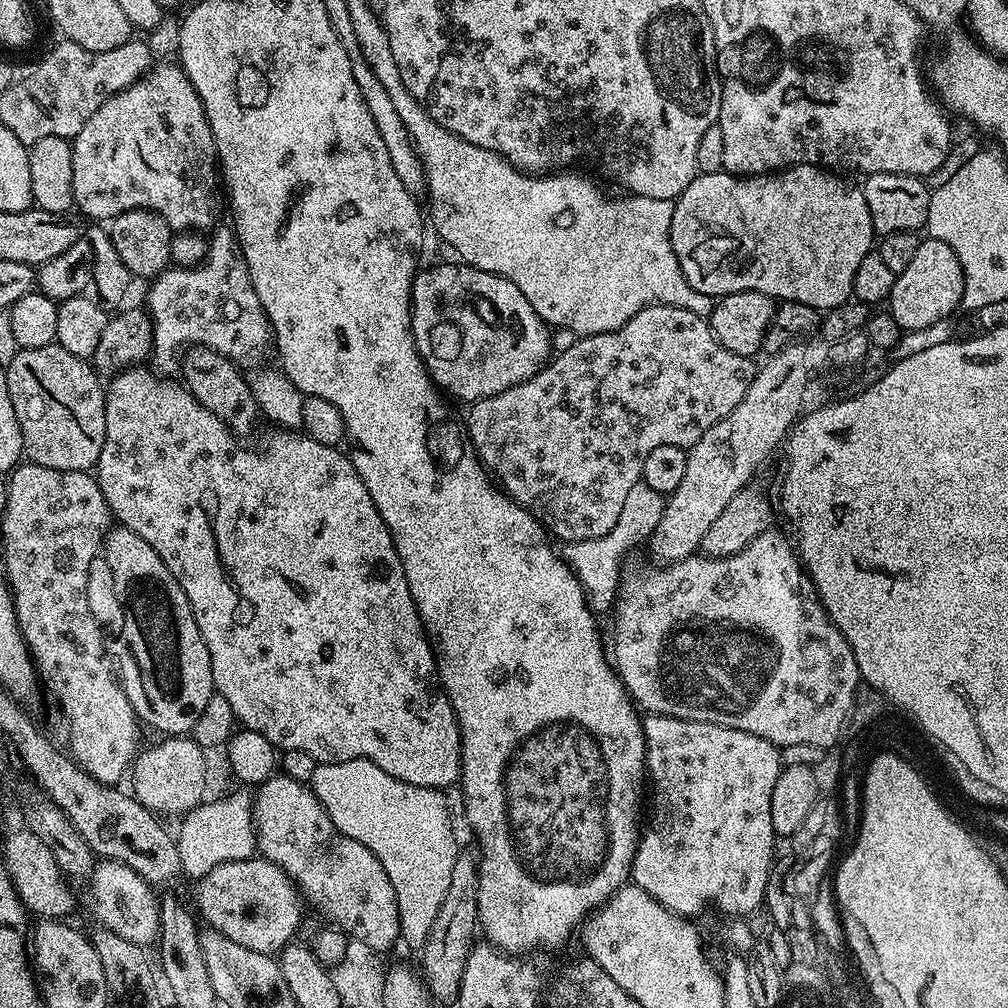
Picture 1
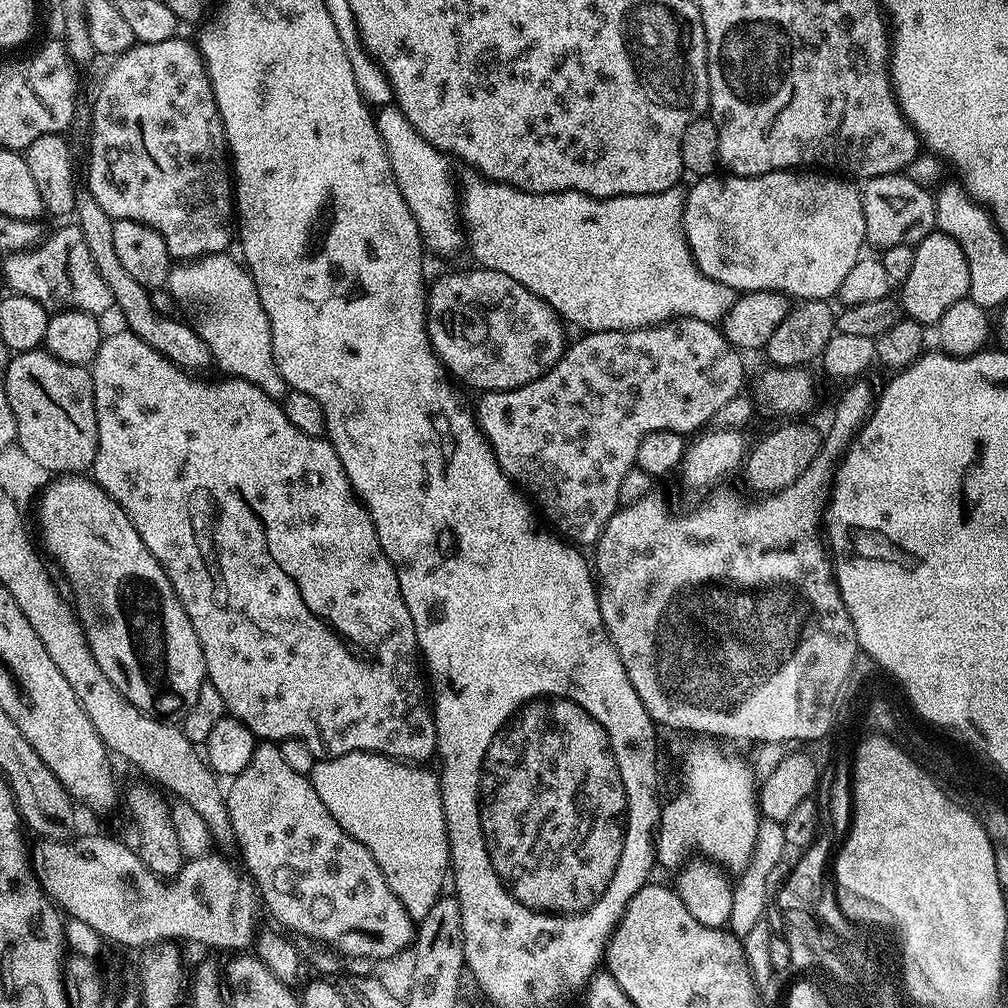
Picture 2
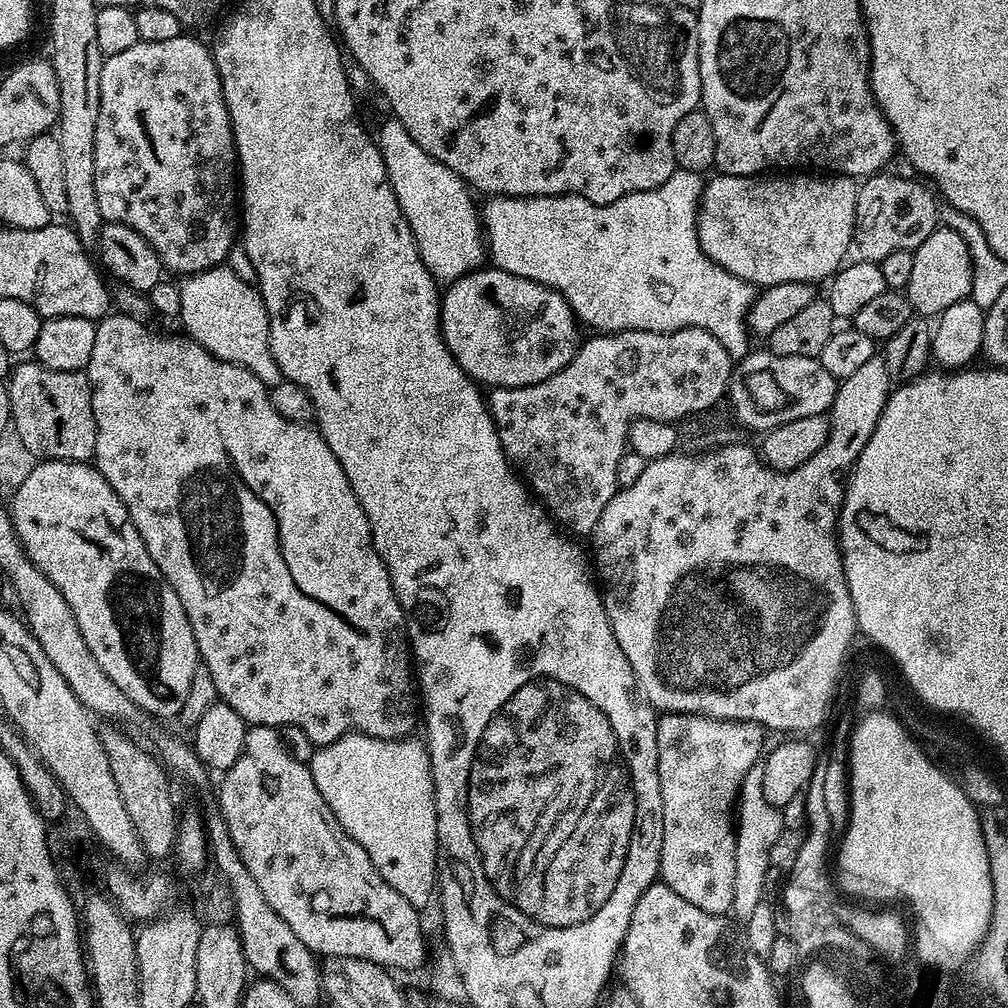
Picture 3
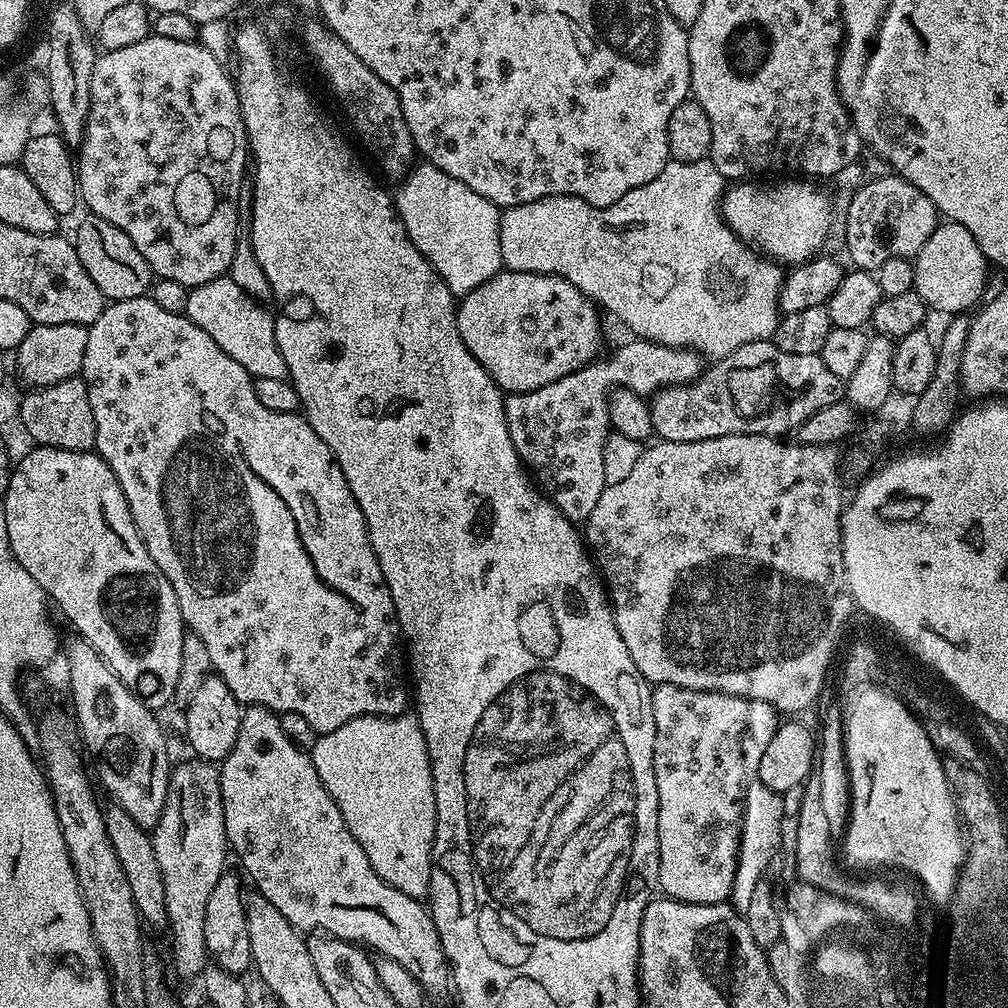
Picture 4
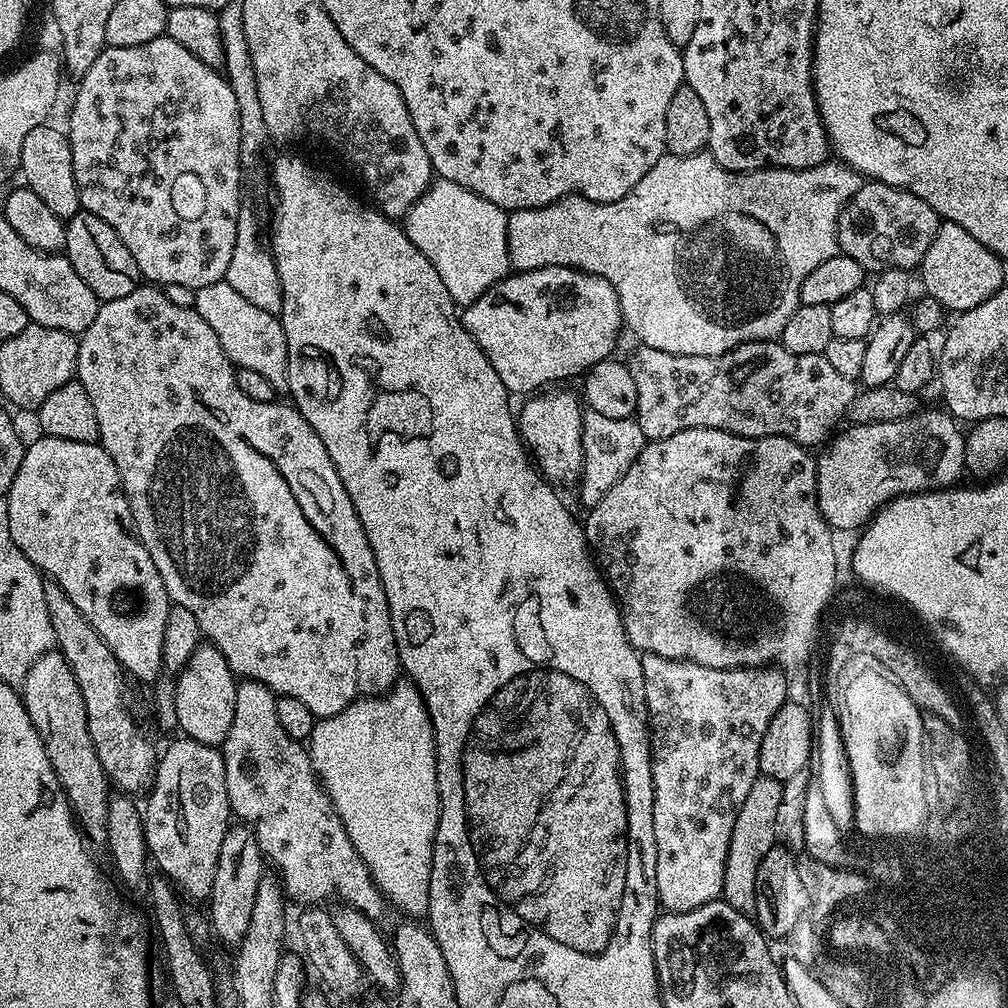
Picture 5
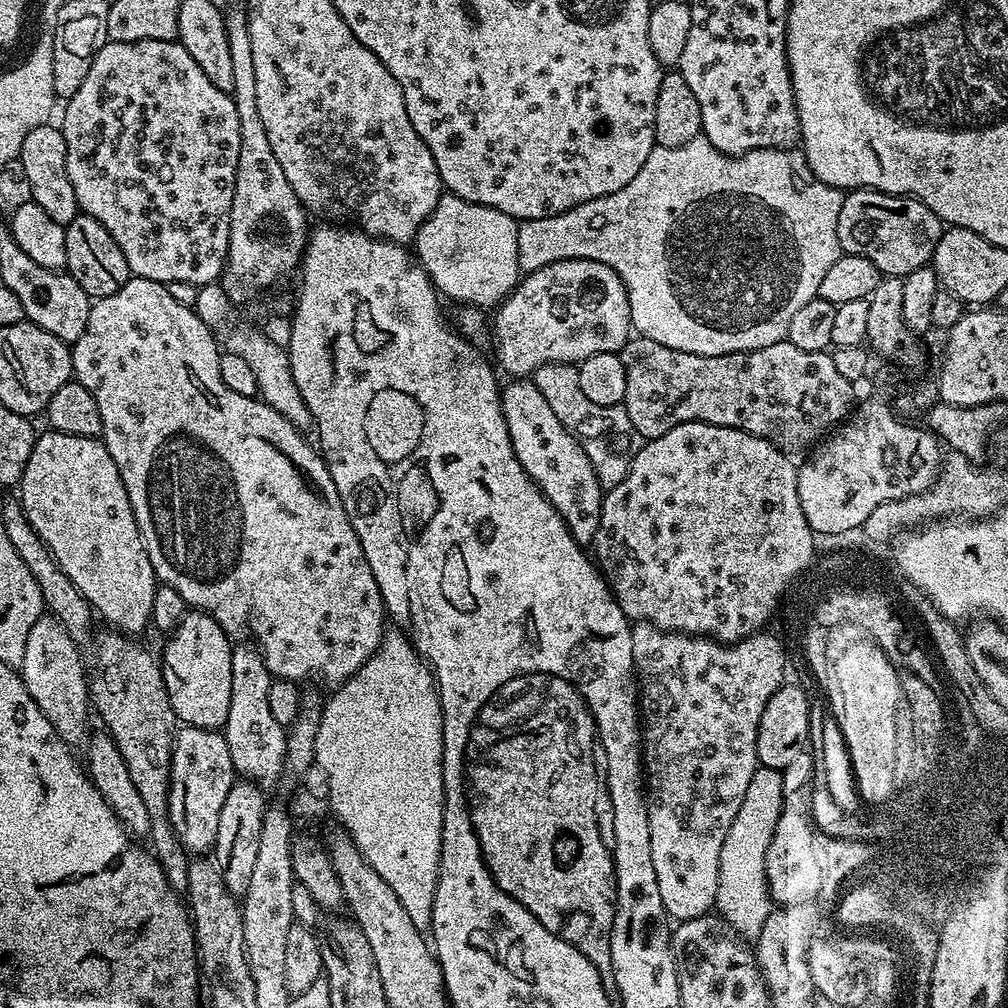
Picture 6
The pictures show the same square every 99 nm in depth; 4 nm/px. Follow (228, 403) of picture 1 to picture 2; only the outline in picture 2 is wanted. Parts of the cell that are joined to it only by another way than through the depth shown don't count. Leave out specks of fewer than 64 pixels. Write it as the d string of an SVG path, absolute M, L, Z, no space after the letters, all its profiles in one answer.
M86 190L76 193L76 210L74 213L75 223L79 224L82 234L86 238L86 246L90 246L90 258L94 258L94 266L98 266L98 274L106 278L106 286L110 286L113 305L120 308L120 316L125 320L127 331L133 332L138 338L142 338L152 349L174 362L187 372L204 370L213 365L211 350L205 340L196 333L191 323L183 324L171 315L158 313L151 306L149 289L143 288L122 266L118 254L114 251L114 221L112 217L94 202L94 198Z

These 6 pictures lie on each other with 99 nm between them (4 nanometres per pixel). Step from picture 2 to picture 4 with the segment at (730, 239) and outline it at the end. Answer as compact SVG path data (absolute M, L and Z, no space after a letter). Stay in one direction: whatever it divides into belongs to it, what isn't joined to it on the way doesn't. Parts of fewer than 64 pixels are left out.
M804 178L781 180L781 184L733 183L720 201L720 214L737 239L757 253L781 265L795 266L813 259L827 242L832 228L832 200L816 185L819 183Z

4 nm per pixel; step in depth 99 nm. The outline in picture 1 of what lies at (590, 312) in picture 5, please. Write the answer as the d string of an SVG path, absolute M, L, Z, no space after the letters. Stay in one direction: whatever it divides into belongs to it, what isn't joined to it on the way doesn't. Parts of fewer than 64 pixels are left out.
M463 262L455 263L436 264L433 268L426 269L425 272L424 269L417 271L416 277L412 280L412 333L418 354L428 368L428 375L432 377L441 393L447 394L449 397L457 396L460 400L468 400L467 402L475 402L482 398L490 398L494 394L502 394L502 390L506 390L510 386L518 386L529 380L534 373L540 371L548 363L550 359L548 351L552 348L552 340L548 337L549 325L545 324L544 319L536 313L534 306L530 306L530 302L526 302L526 294L522 294L522 290L518 290L518 286L514 286L514 282L510 282L498 274L490 274L486 270L471 268L469 264Z

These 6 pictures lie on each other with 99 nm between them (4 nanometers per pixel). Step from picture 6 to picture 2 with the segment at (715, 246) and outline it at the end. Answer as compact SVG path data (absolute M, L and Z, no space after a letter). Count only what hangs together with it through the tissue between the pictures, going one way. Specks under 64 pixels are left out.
M468 170L464 176L463 186L458 192L458 207L462 217L462 228L466 233L467 247L472 247L472 256L477 265L490 270L498 270L498 274L506 274L506 278L514 278L526 290L530 290L538 298L547 302L561 321L569 325L577 324L590 332L633 332L635 328L649 328L652 324L665 324L667 320L675 320L682 316L689 316L707 324L719 325L736 301L737 293L730 286L722 286L722 282L714 282L706 278L702 270L694 262L692 252L684 237L684 198L686 192L677 186L670 190L662 190L658 194L642 194L641 196L587 196L581 192L524 192L509 184L501 184L498 180L490 180L475 170Z

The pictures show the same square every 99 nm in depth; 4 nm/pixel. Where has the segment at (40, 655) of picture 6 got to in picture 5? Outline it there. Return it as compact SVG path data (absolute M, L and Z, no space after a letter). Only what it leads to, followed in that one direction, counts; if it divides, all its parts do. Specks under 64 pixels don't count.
M60 651L44 652L36 659L34 666L30 666L18 691L30 714L30 722L34 722L42 738L42 746L46 746L50 766L54 766L54 774L58 774L58 782L64 788L72 814L85 837L93 845L107 845L110 781L102 770L102 762L98 762L94 738L90 738L90 726L86 722L86 702L82 698L82 690L78 690L74 670Z

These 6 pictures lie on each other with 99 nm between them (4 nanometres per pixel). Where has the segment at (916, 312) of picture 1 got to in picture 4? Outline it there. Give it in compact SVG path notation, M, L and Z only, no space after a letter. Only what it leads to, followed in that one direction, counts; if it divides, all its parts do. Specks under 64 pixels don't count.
M940 222L937 223L934 234L926 238L926 246L922 246L920 253L914 257L914 290L933 313L964 314L969 311L967 308L975 309L985 299L984 287L988 284L988 271L990 271L988 259L982 254L978 242L974 242L974 234L970 234L966 226Z

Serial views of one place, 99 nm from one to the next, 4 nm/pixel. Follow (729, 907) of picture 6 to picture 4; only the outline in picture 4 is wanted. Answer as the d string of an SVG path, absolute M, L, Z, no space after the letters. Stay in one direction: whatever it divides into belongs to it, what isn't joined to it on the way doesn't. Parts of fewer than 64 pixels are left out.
M757 778L748 788L748 803L742 818L740 827L740 849L736 859L736 869L734 870L734 886L730 903L737 912L746 914L750 910L750 901L753 891L760 880L765 879L768 867L772 864L772 859L780 852L780 839L782 838L782 814L784 813L783 795Z

